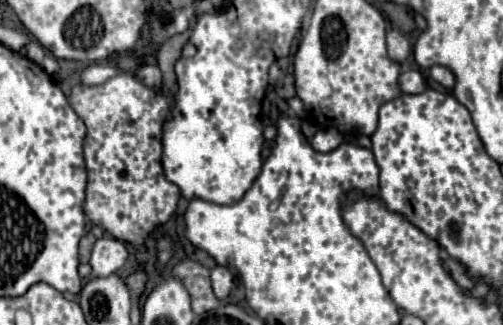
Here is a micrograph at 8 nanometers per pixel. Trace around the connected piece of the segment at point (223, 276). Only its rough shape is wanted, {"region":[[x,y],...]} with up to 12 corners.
{"region":[[228,267],[212,269],[212,289],[218,299],[226,299],[232,289]]}

